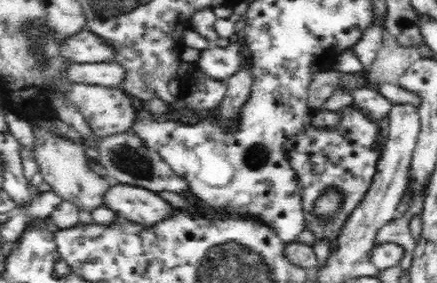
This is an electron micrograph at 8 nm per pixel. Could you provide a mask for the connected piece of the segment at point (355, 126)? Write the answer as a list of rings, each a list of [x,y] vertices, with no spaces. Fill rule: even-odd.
[[[347,106],[340,110],[341,119],[334,128],[311,126],[302,134],[297,134],[287,144],[288,158],[292,168],[298,172],[304,187],[303,204],[306,210],[306,227],[317,233],[317,240],[328,238],[330,249],[336,245],[336,236],[351,210],[363,194],[369,190],[369,184],[375,174],[375,164],[381,156],[383,143],[377,141],[378,125],[373,124],[358,108]],[[330,191],[339,193],[339,210],[326,219],[318,216],[315,202],[325,197]]]

